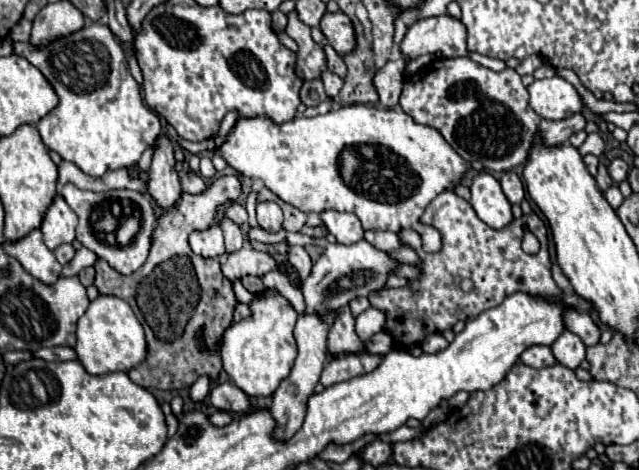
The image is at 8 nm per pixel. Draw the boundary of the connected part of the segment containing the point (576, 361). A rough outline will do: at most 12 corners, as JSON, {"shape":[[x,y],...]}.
{"shape":[[564,331],[550,349],[570,369],[586,359],[586,345],[578,335]]}

